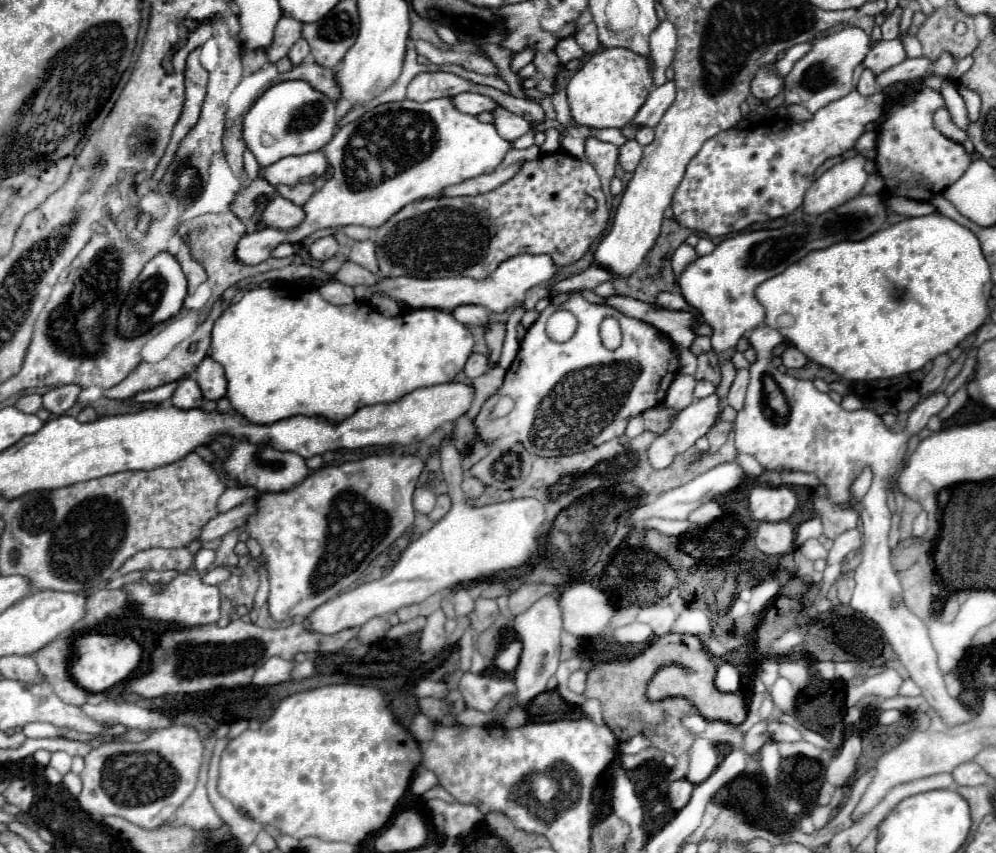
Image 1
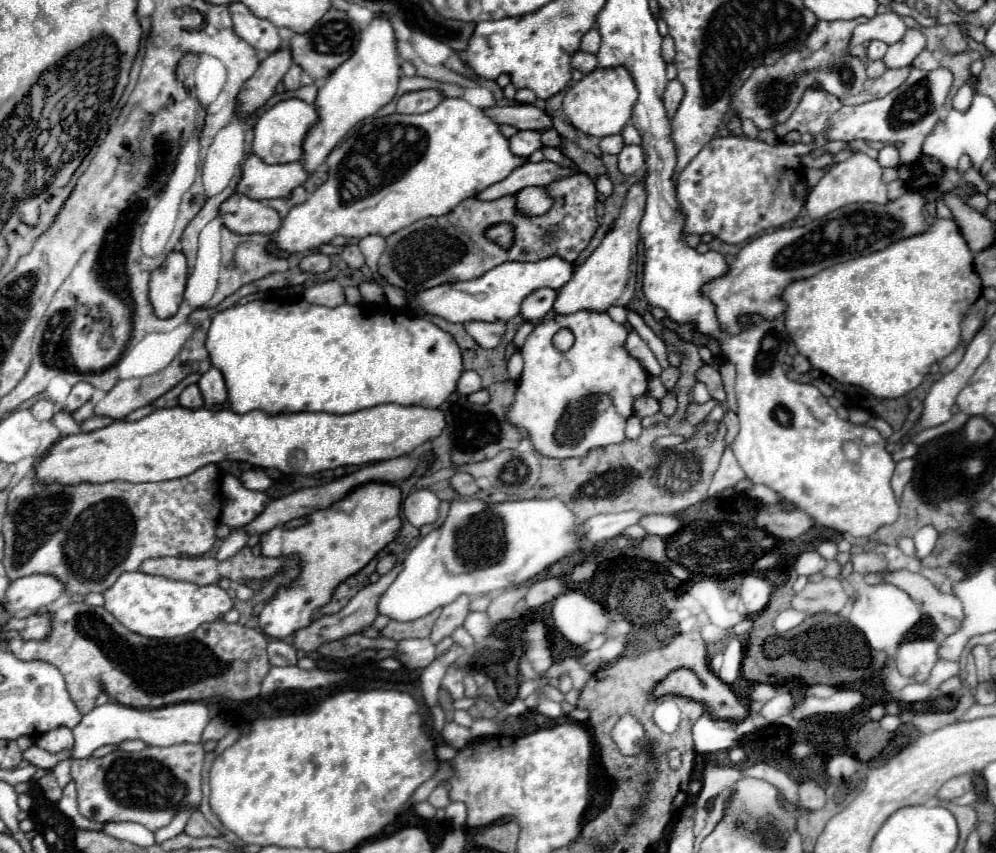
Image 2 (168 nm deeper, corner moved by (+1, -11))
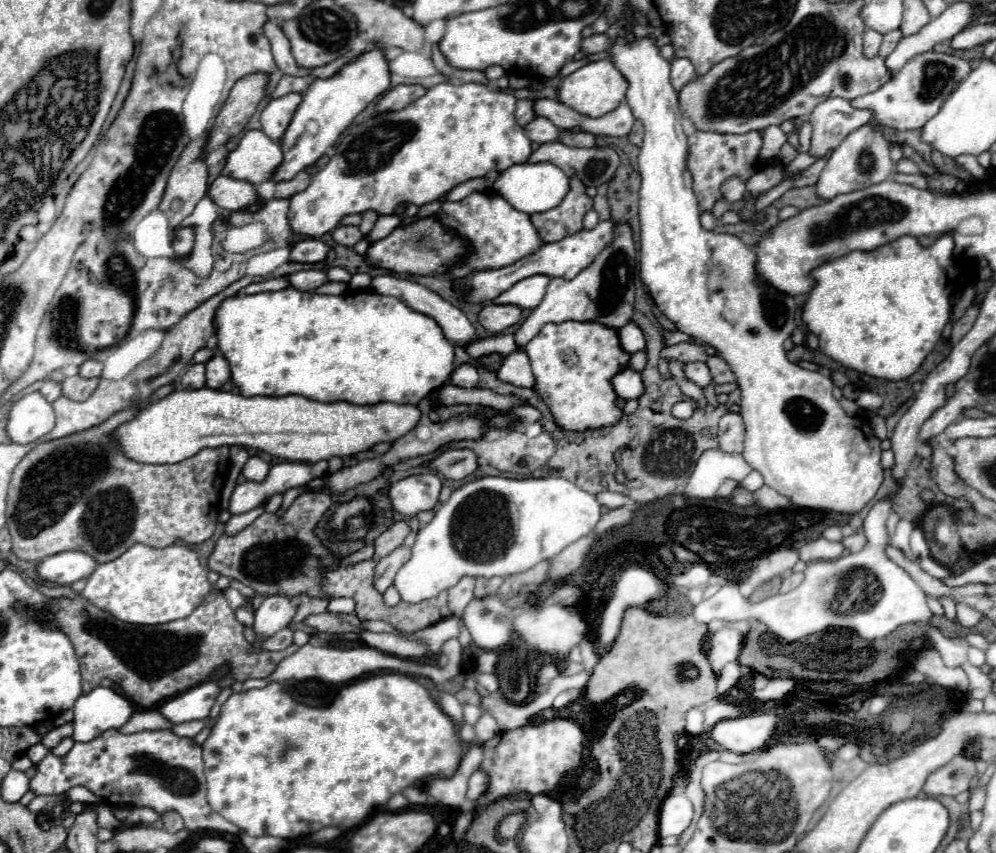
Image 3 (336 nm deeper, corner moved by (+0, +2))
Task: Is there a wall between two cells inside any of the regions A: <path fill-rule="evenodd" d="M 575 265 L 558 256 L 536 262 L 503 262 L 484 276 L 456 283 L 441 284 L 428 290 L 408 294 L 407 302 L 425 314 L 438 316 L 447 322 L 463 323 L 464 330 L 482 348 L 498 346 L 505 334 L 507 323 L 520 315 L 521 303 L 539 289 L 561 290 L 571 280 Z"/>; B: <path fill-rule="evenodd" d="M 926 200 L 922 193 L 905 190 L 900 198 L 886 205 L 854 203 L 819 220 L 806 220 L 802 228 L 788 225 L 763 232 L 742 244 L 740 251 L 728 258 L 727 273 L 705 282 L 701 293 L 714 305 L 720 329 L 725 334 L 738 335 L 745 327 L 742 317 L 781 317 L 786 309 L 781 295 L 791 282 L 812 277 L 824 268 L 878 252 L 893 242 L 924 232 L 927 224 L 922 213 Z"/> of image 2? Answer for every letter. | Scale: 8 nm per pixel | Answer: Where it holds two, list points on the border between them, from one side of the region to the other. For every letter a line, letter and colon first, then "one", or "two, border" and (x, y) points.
A: two, border (463, 323), (470, 320), (501, 320), (506, 323)
B: one

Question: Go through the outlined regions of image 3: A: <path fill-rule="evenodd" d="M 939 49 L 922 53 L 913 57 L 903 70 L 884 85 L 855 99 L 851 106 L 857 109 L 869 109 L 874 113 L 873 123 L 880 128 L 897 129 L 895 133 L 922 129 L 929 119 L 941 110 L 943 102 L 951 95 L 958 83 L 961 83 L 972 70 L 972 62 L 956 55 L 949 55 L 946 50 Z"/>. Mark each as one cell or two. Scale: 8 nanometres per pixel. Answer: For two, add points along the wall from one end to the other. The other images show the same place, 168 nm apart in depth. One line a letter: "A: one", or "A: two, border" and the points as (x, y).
A: one

